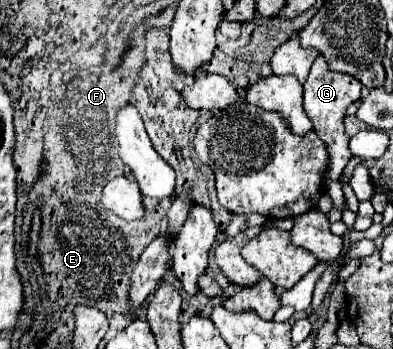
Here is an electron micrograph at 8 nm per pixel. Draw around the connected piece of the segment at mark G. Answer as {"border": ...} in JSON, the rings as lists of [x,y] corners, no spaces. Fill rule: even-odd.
{"border":[[[319,56],[313,66],[311,66],[311,74],[307,78],[307,82],[303,84],[303,106],[305,112],[309,116],[309,120],[313,122],[313,130],[315,134],[325,142],[327,152],[329,152],[329,168],[327,168],[327,186],[335,180],[339,180],[343,168],[347,166],[351,152],[349,152],[349,138],[343,130],[343,120],[345,120],[345,110],[349,108],[349,104],[357,102],[361,98],[361,82],[353,80],[353,76],[349,74],[341,74],[341,72],[333,72],[329,70],[327,62],[323,56]]]}

